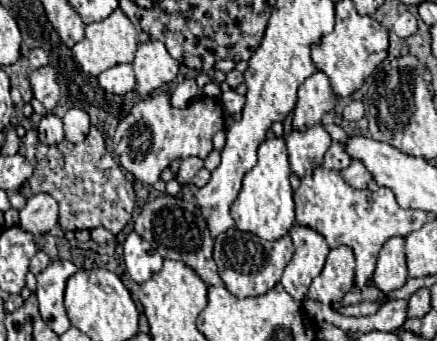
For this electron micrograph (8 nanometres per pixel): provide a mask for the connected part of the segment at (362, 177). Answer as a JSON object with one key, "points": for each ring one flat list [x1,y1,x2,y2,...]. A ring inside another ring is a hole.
{"points":[[351,161,351,167,341,171,341,177,353,187,353,189,365,189,369,185,369,181,373,179,371,173,365,169,365,165,361,161]]}

